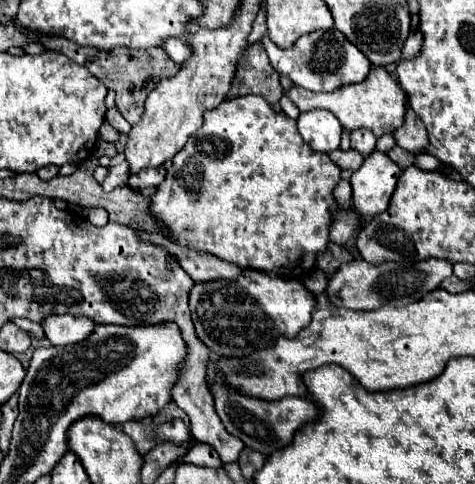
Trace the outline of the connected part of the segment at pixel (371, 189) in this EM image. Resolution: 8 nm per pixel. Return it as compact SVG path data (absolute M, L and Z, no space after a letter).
M372 152L352 174L352 202L362 216L376 216L388 208L400 168L382 152Z

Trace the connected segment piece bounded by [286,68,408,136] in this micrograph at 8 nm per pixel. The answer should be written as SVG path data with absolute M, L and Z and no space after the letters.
M372 68L368 78L362 84L344 86L340 90L334 90L332 94L308 92L308 90L304 90L300 86L294 86L292 90L286 92L286 96L300 108L300 112L310 112L310 110L316 110L316 108L324 108L324 110L330 110L346 130L370 128L376 136L394 134L404 124L406 110L408 110L406 92L390 76L390 72L386 72L384 68Z

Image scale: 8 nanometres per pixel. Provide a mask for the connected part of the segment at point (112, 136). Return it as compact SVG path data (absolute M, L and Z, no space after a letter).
M104 122L99 130L99 138L108 143L115 143L119 139L119 132L116 131L108 122Z

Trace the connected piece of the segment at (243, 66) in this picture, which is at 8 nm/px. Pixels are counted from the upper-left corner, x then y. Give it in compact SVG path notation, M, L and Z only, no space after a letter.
M260 42L244 50L236 66L228 98L246 96L246 94L260 94L276 112L282 112L278 108L278 102L284 94L280 86L280 76L276 74L276 70L272 70L268 56L264 54L264 46Z

